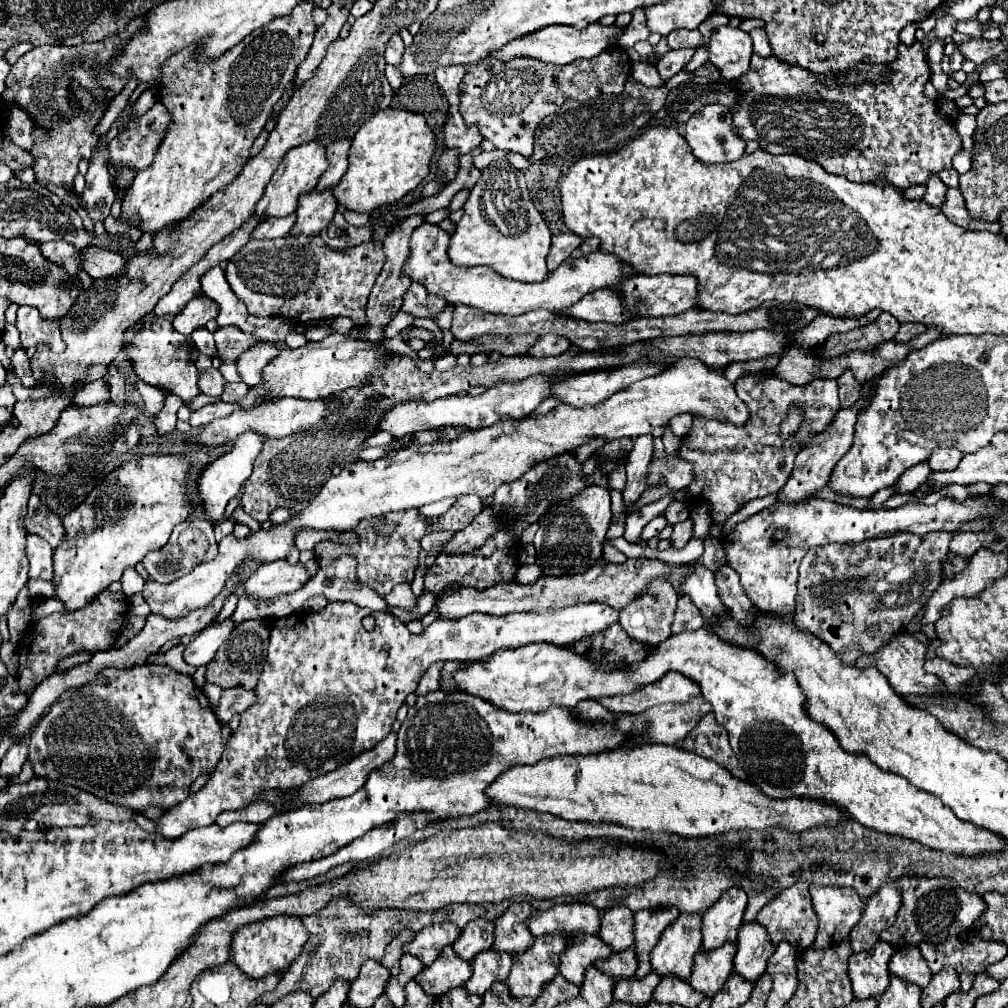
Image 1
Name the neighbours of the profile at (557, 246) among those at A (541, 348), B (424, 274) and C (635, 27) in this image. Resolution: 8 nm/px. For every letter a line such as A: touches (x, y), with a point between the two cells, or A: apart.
A: apart
B: touches (560, 265)
C: apart

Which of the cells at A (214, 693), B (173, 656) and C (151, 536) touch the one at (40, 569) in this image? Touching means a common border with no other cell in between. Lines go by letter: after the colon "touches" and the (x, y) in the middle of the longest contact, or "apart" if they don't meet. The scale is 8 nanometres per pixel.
A: apart
B: apart
C: touches (53, 564)

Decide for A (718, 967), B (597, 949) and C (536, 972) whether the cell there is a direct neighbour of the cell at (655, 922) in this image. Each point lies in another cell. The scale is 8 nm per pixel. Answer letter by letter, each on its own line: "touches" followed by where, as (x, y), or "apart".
A: apart
B: apart
C: apart

